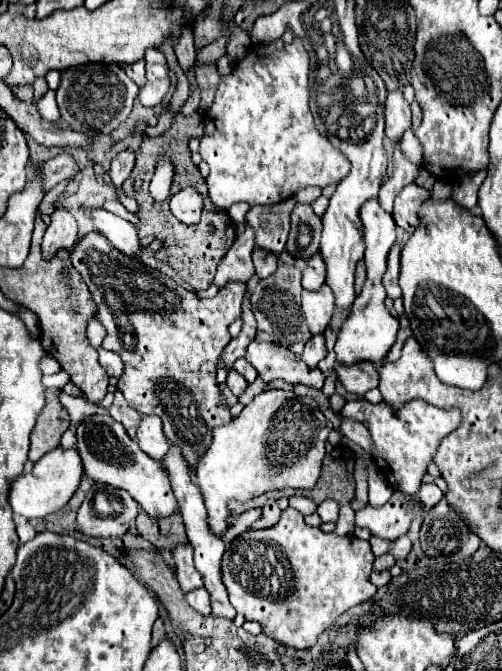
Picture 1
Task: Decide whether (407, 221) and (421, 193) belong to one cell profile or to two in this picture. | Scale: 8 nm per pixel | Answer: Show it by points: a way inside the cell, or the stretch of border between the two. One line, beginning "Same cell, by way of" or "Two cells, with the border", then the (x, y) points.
Same cell, by way of (405, 201)

